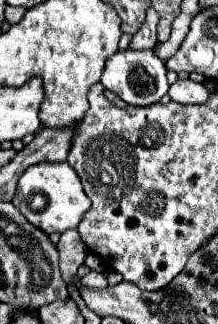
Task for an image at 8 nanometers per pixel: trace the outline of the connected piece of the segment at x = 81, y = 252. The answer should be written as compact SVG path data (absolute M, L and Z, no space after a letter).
M68 230L60 236L60 242L56 244L58 252L60 252L60 270L64 276L64 282L68 284L68 292L70 296L76 300L80 298L80 294L76 292L74 284L72 284L72 276L76 274L78 266L84 264L84 258L88 256L88 248L82 242L78 230Z

